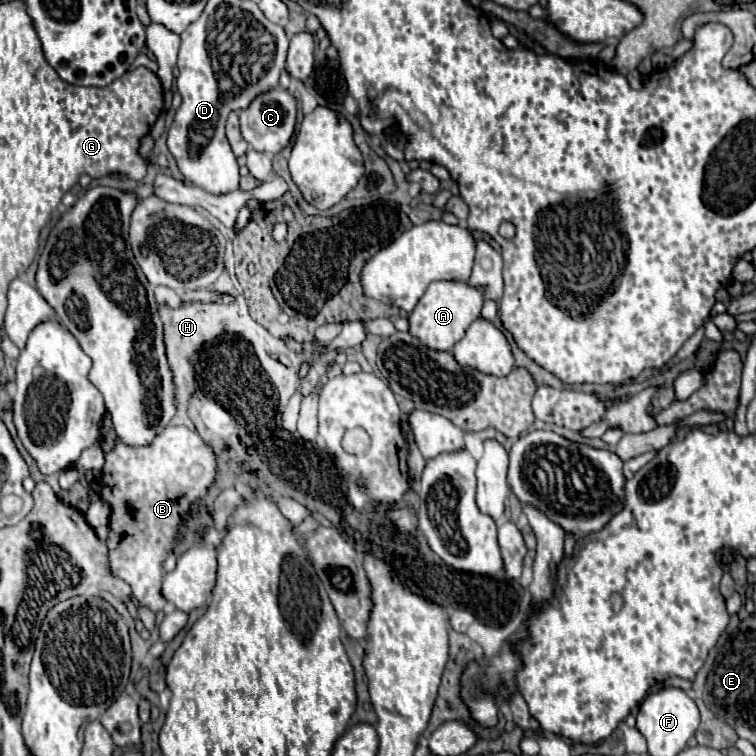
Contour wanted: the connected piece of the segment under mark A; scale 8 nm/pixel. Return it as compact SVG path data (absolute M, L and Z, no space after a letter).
M434 281L408 315L410 335L420 339L422 345L434 351L450 351L466 333L468 325L480 317L480 309L484 303L484 295L480 287L470 287L466 283L450 283L450 281Z

